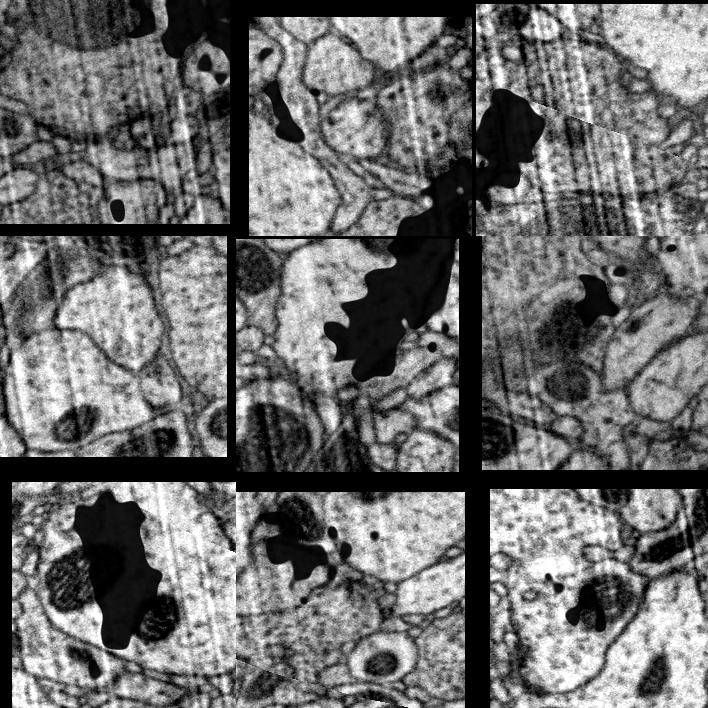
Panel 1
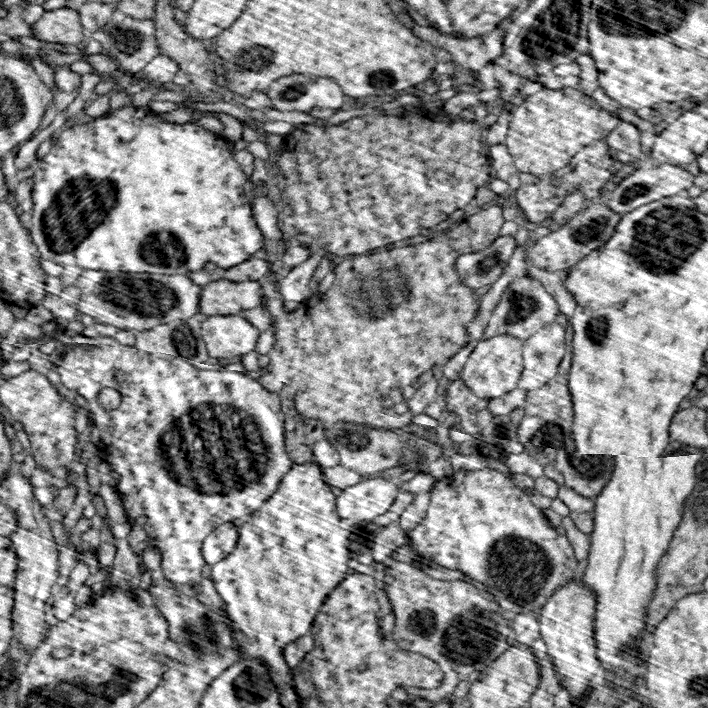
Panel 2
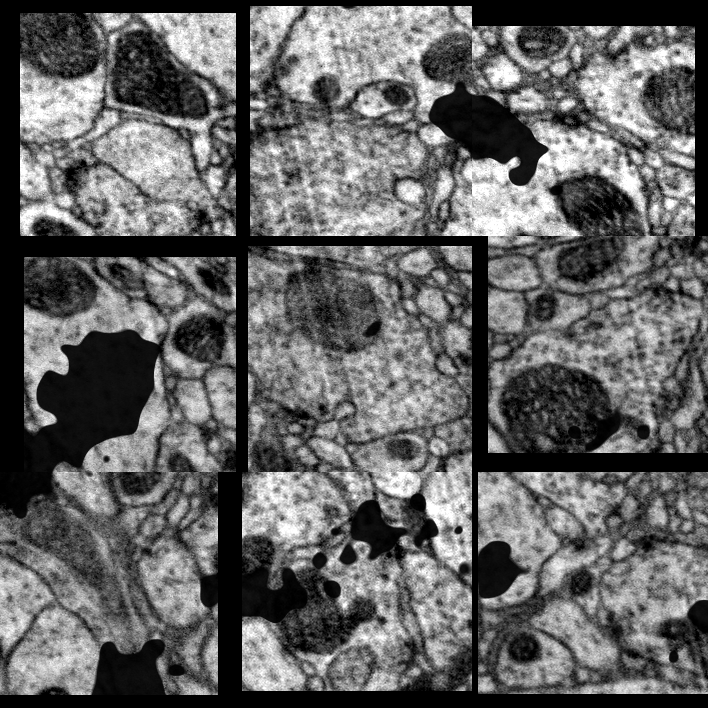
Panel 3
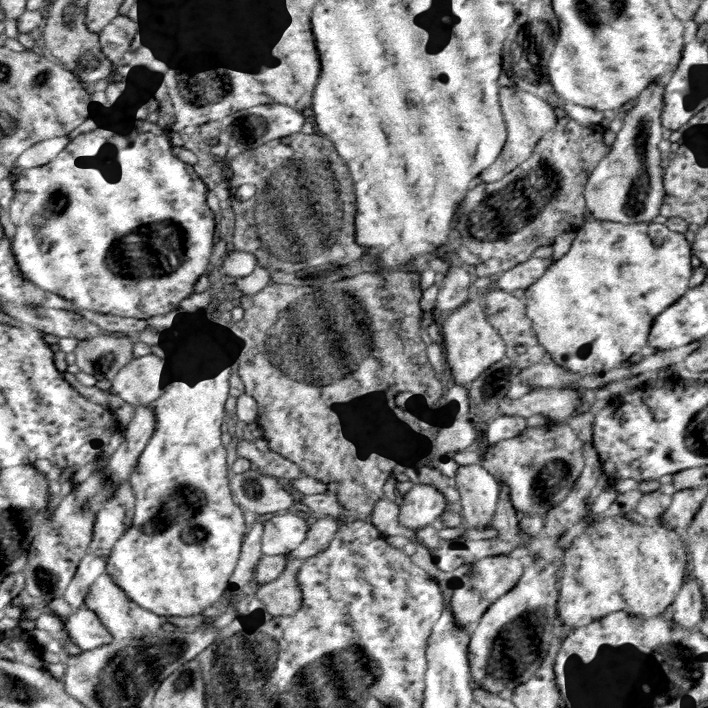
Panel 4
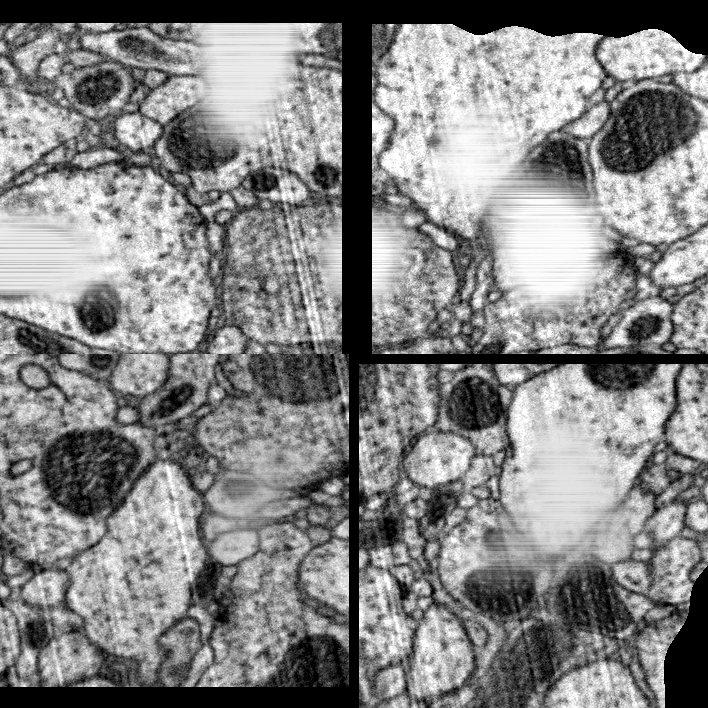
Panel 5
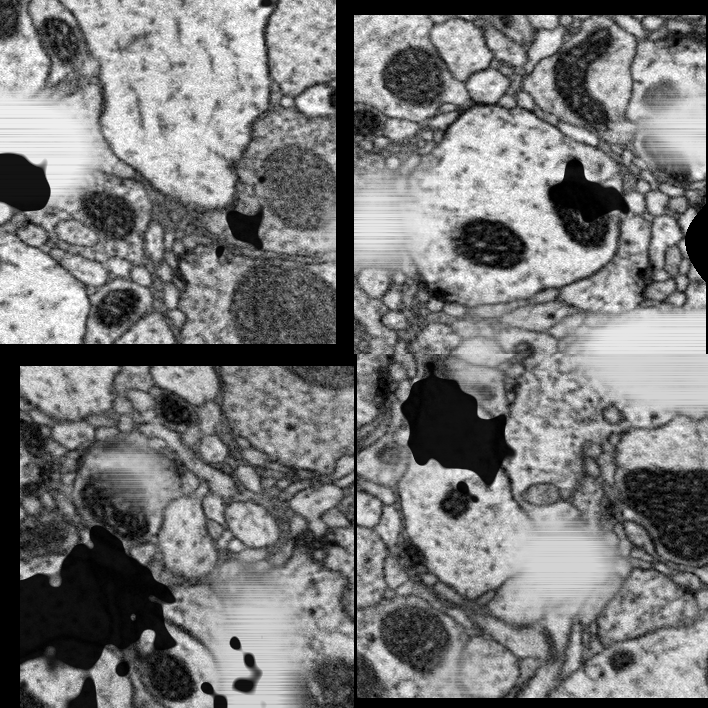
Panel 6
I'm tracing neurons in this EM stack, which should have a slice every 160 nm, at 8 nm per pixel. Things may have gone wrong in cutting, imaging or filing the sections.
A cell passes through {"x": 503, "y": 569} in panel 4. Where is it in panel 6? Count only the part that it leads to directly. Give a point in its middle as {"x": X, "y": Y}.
{"x": 198, "y": 609}

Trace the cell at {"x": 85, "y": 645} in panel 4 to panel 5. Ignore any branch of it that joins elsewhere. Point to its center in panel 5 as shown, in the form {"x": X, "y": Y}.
{"x": 48, "y": 588}

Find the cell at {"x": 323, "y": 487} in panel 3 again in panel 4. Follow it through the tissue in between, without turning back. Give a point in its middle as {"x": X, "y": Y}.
{"x": 422, "y": 503}

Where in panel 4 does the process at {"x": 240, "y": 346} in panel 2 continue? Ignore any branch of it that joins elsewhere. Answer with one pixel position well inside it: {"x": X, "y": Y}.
{"x": 142, "y": 381}

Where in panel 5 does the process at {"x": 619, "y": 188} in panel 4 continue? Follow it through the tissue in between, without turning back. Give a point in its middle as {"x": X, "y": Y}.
{"x": 647, "y": 322}

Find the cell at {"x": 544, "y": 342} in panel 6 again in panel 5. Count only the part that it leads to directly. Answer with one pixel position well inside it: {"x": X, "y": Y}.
{"x": 96, "y": 359}

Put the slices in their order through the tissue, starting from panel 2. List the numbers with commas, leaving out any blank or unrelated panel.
2, 3, 5, 1, 6, 4

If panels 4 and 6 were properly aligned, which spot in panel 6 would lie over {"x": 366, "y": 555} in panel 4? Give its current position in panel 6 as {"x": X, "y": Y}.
{"x": 298, "y": 556}

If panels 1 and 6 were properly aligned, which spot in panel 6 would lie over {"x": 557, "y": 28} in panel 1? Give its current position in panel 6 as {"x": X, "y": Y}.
{"x": 299, "y": 103}

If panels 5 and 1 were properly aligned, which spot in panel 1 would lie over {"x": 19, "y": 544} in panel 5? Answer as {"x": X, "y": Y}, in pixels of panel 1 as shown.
{"x": 525, "y": 675}

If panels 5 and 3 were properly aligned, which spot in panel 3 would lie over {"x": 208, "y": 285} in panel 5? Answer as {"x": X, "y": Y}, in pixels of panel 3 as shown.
{"x": 440, "y": 200}

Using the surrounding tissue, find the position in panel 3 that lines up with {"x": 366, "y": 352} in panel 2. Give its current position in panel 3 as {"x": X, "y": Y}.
{"x": 356, "y": 369}

